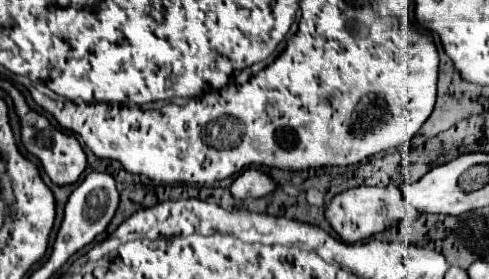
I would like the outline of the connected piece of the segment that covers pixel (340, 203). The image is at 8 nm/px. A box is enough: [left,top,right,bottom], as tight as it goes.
[325,185,419,243]

